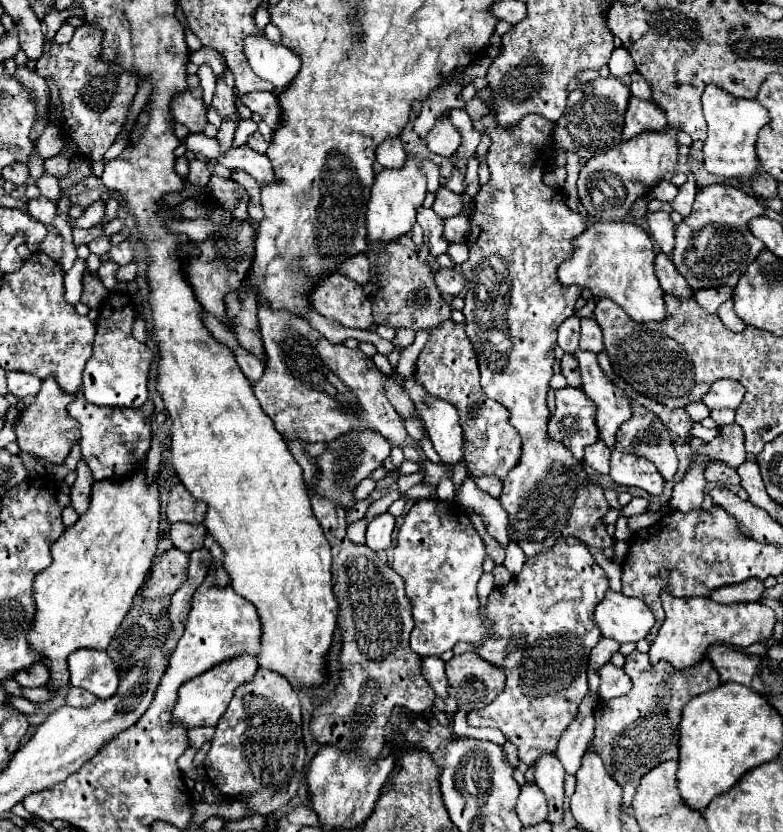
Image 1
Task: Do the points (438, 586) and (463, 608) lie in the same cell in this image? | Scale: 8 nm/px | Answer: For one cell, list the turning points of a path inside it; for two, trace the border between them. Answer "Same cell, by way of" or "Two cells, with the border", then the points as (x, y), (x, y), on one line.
Same cell, by way of (444, 592), (465, 602)

